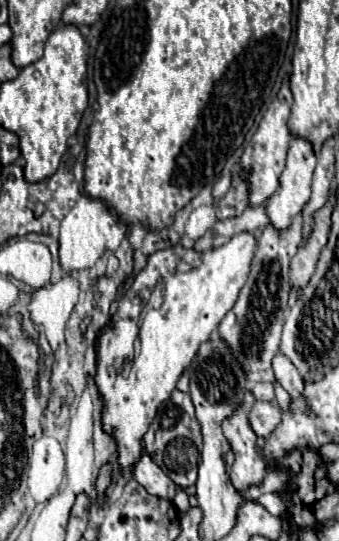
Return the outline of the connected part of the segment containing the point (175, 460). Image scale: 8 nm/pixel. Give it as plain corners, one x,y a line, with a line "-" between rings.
175,390
175,394
167,402
163,402
163,406
157,410
157,416
153,418
143,442
145,442
145,452
179,488
187,488
191,484
191,476
193,476
193,484
195,484
203,436
201,436
201,426
195,418
195,408
193,408
189,394

